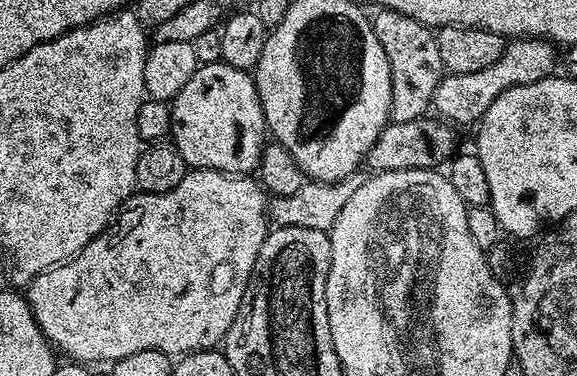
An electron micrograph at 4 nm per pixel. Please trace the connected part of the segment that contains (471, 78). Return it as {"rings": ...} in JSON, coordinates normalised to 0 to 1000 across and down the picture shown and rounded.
{"rings":[[[893,98],[873,122],[868,152],[861,152],[861,162],[854,162],[854,173],[846,173],[842,184],[827,184],[827,194],[769,197],[747,279],[759,314],[783,332],[823,332],[844,298],[847,279],[854,279],[854,269],[875,247],[875,237],[889,237],[896,226],[924,226],[924,215],[953,210],[964,189],[964,117],[945,104]]]}

